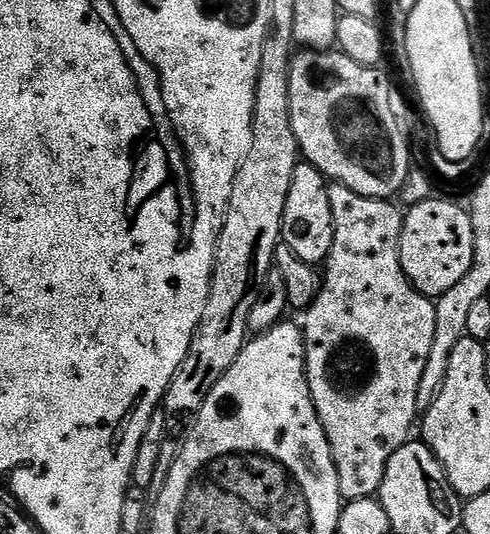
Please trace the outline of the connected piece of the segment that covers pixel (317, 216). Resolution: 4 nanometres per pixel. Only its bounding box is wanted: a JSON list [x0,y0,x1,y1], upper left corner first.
[281,163,334,267]

